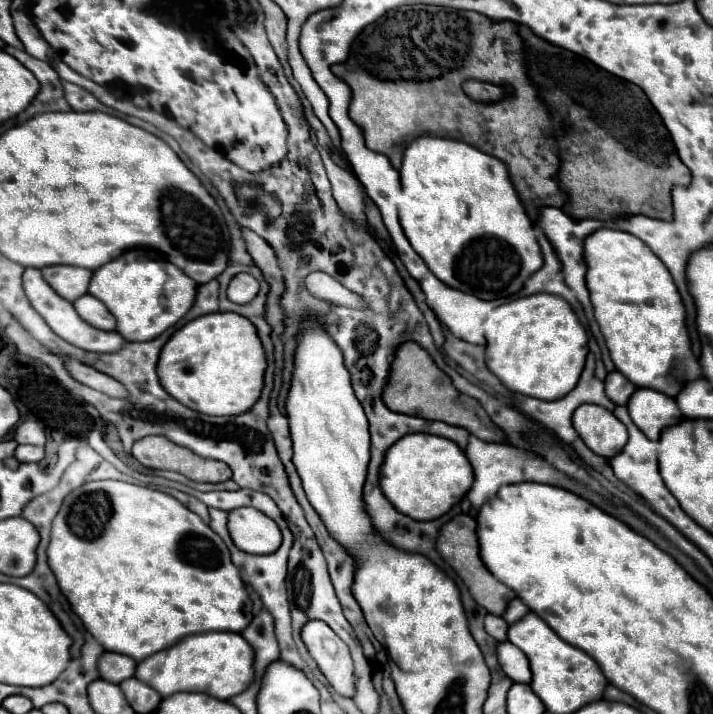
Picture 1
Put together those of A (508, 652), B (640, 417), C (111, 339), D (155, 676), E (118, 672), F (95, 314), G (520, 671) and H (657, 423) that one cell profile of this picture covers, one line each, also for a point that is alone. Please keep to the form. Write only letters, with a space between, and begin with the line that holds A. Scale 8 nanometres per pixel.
A G
B H
C
D
E
F

